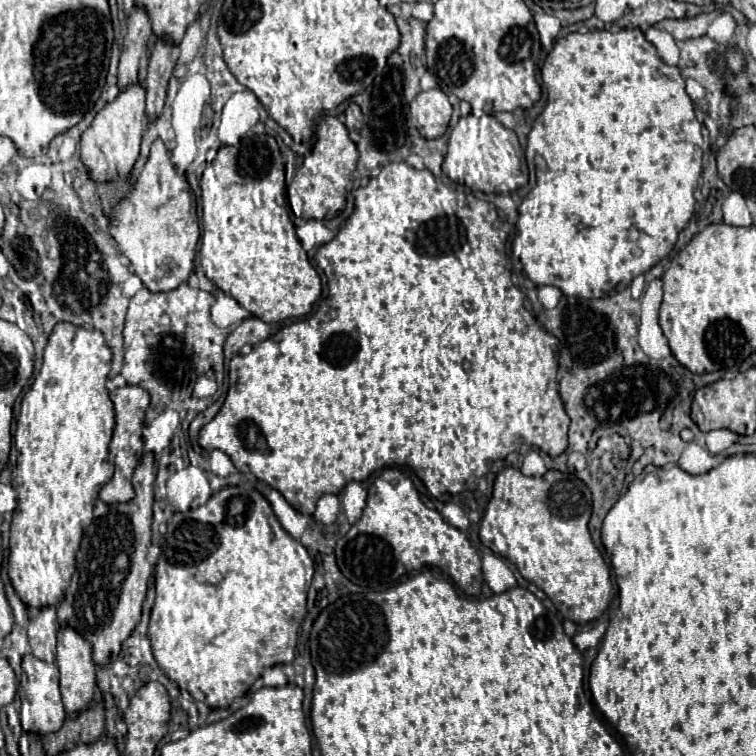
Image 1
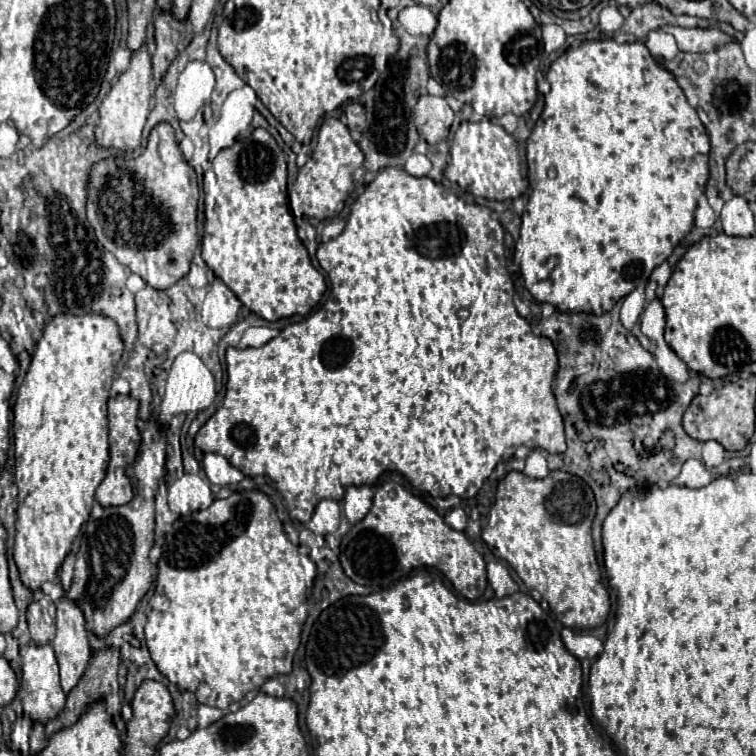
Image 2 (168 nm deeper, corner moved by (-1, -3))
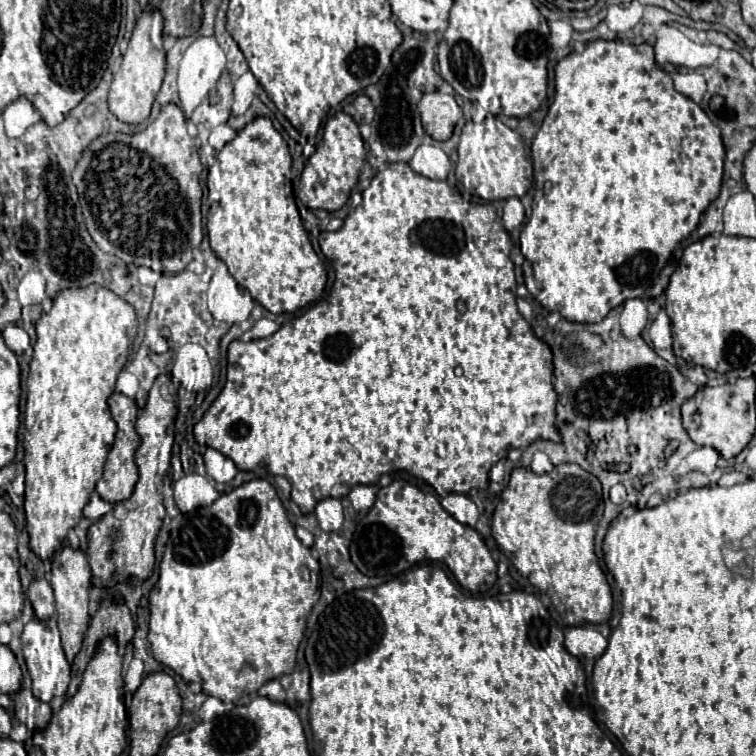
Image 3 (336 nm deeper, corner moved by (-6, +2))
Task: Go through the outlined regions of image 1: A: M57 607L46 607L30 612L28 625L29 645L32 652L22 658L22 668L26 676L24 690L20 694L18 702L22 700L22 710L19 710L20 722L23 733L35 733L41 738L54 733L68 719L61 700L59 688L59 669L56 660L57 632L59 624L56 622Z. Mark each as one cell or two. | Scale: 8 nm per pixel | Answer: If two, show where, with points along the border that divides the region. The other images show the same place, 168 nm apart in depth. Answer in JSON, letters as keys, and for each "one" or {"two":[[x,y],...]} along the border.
{"A":{"two":[[30,653],[43,661],[54,663]]}}

